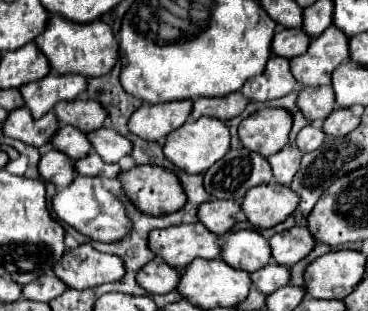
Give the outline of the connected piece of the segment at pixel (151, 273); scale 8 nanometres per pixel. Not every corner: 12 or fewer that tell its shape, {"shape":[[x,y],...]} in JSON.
{"shape":[[151,260],[137,274],[149,294],[177,288],[181,272]]}

